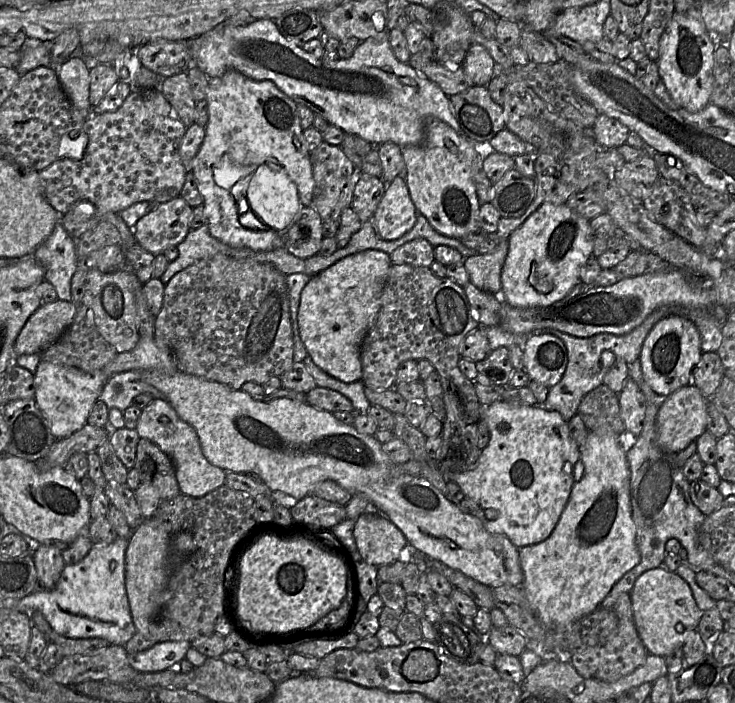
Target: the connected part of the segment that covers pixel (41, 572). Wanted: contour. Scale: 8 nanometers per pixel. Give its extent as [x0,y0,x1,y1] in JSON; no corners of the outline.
[31,543,66,589]

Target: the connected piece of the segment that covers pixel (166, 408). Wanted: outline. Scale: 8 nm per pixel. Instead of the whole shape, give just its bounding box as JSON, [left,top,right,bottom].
[135,399,226,498]

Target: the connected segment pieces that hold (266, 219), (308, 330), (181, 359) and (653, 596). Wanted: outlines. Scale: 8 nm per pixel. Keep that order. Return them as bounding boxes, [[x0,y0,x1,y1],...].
[[246,164,302,232],[298,250,391,382],[154,254,294,390],[629,567,702,657]]

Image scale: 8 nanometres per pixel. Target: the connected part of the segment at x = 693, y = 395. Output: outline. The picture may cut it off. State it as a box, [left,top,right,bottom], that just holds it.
[656,385,709,453]

